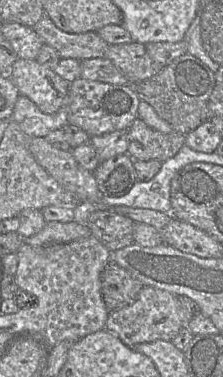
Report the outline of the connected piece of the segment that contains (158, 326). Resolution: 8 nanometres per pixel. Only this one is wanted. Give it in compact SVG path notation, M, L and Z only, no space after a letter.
M143 286L137 299L130 305L109 312L105 329L118 337L127 346L156 340L173 340L184 325L178 296L165 290Z

